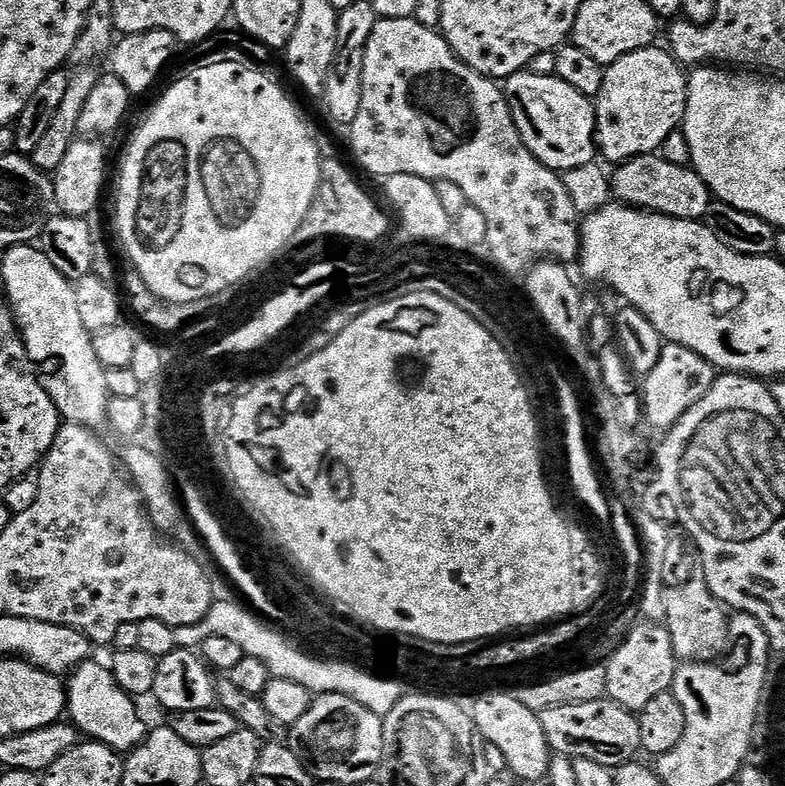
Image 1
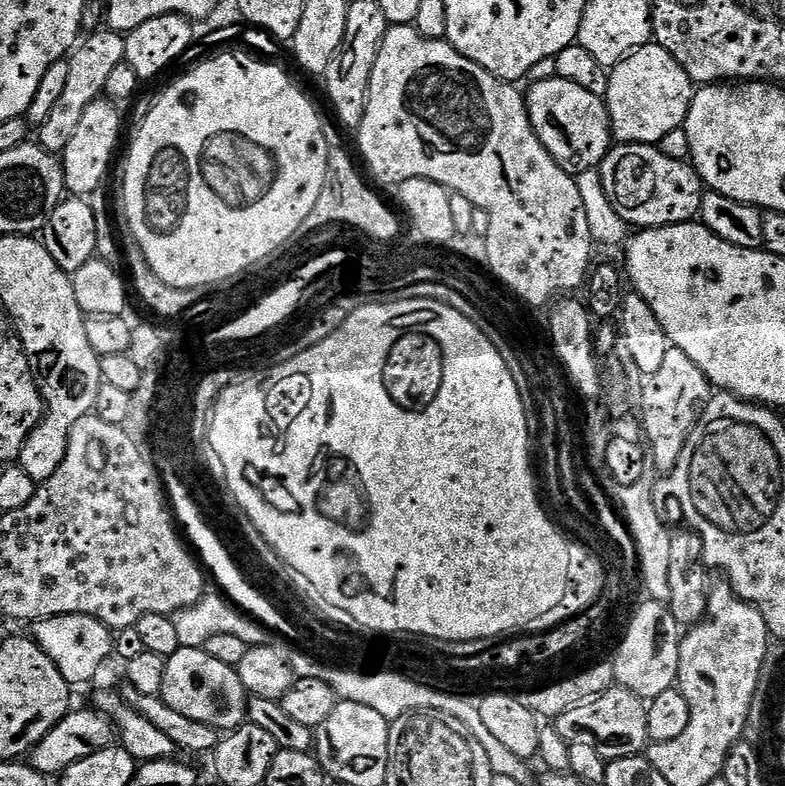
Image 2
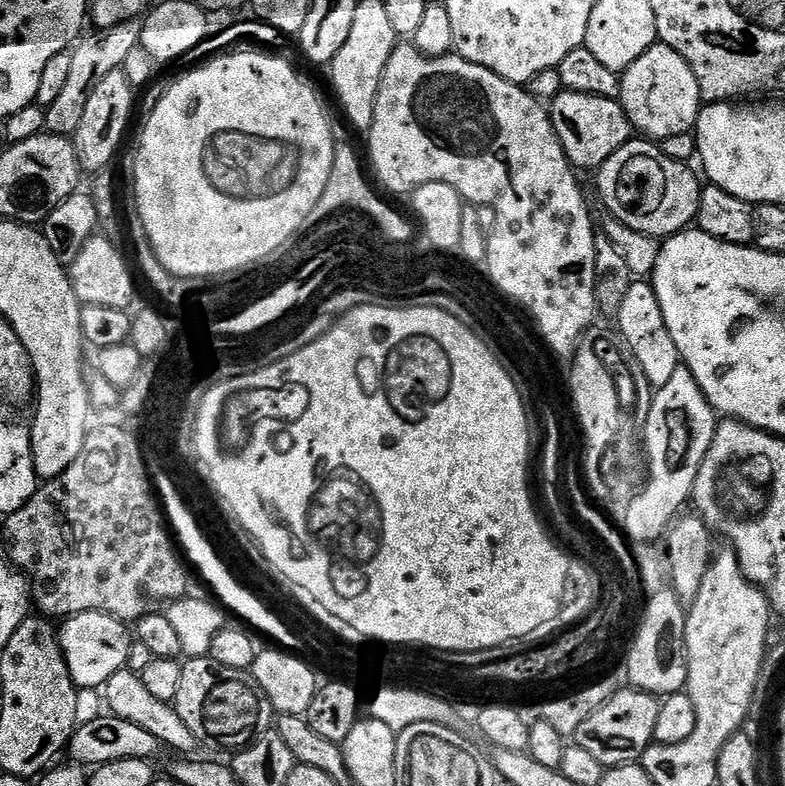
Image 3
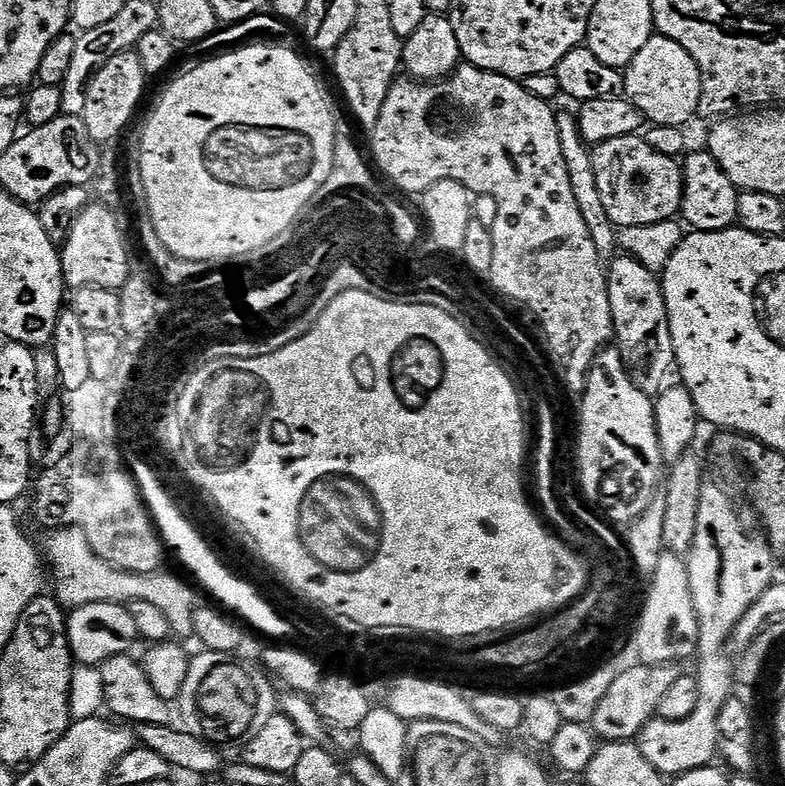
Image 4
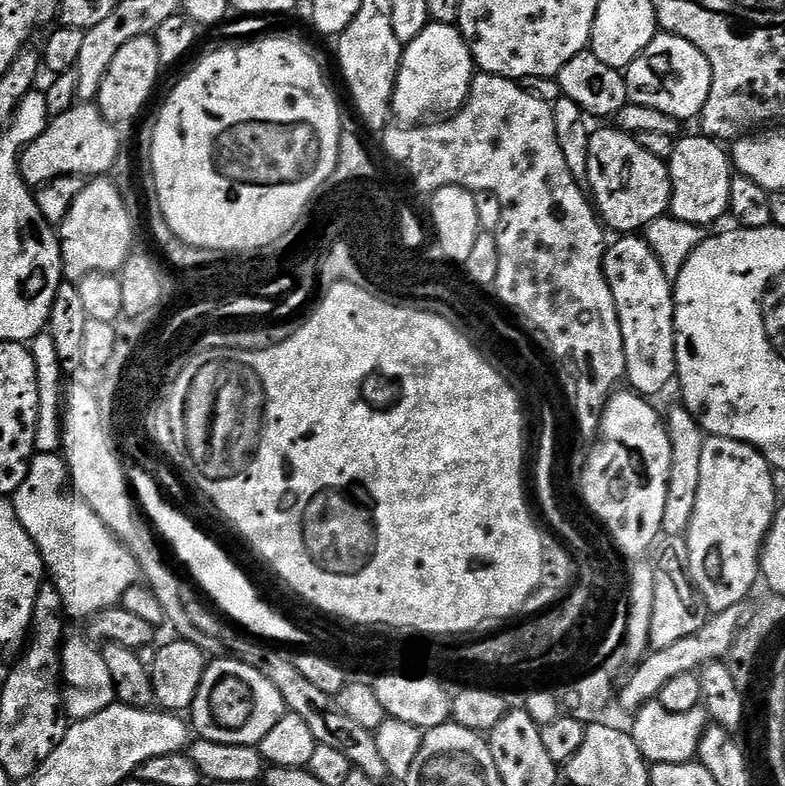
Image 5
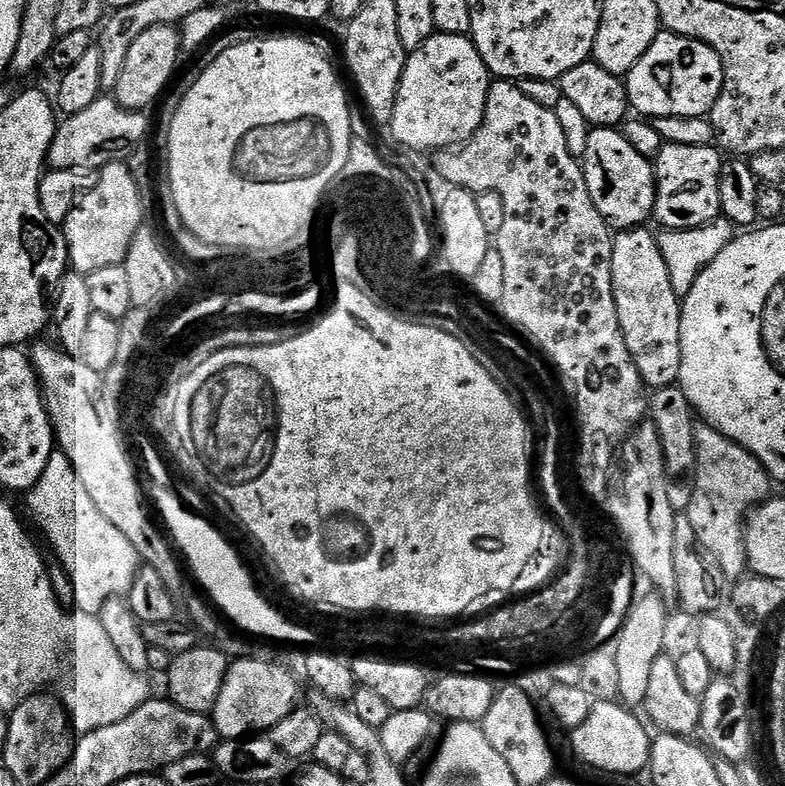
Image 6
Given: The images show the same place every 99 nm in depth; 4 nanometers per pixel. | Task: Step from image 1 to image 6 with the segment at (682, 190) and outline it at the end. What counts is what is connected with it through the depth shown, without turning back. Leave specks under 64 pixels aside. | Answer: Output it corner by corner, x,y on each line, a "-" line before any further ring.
593,127
588,134
582,167
590,198
594,198
594,206
598,206
609,225
620,230
635,228
655,213
656,170
653,161
640,154
623,131

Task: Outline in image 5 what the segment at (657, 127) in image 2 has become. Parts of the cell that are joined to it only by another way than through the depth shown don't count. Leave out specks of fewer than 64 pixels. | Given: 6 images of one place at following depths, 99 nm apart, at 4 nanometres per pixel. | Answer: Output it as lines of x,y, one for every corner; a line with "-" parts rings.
658,34
626,69
626,79
631,103
650,106
650,110
662,110
662,114
687,122
699,117
706,106
706,98
710,98
712,71
706,54
702,54
698,46
686,42
681,36

